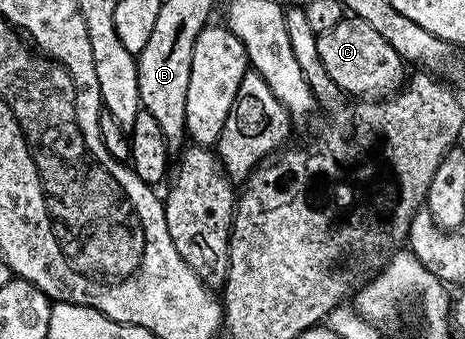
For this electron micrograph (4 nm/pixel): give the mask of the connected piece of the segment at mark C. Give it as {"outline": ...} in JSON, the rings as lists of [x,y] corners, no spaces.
{"outline":[[[344,16],[343,21],[333,27],[333,31],[319,34],[317,55],[321,55],[321,63],[325,63],[329,79],[333,79],[337,87],[355,99],[390,97],[405,81],[403,58],[397,55],[397,51],[393,51],[393,47],[389,47],[389,43],[385,43],[374,27],[369,27],[369,23],[360,17]]]}

